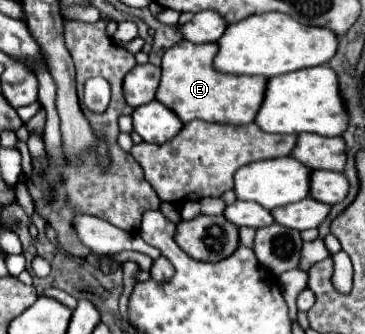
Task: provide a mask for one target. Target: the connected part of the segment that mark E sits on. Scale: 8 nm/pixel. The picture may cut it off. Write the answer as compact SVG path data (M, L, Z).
M181 40L179 44L165 50L161 62L163 76L155 98L167 108L171 108L183 120L183 124L195 118L231 126L251 124L261 106L267 80L263 76L219 74L213 68L215 54L217 44L193 44L187 40Z

